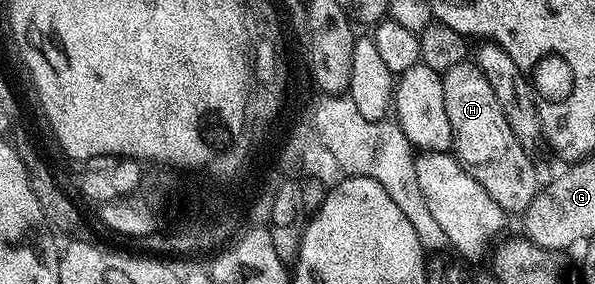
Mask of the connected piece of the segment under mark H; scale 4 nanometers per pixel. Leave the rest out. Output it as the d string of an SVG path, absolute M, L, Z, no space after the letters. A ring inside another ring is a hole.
M465 61L445 71L442 75L442 97L446 97L446 117L450 117L452 130L452 151L464 167L466 173L478 181L486 193L507 213L522 213L534 201L538 190L536 184L536 167L532 164L533 156L518 145L518 137L514 137L514 129L506 122L506 113L502 113L502 105L498 105L498 97L494 97L494 89L490 89L490 81L477 67L475 62Z

